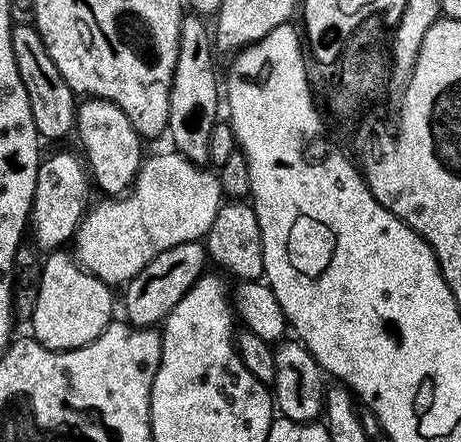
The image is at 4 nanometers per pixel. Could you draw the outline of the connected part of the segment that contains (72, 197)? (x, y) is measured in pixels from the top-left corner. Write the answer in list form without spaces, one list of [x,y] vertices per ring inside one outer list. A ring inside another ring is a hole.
[[[53,154],[44,159],[37,170],[35,180],[35,196],[31,211],[31,238],[41,242],[45,252],[53,252],[58,249],[60,242],[65,242],[74,237],[81,219],[87,213],[85,201],[89,198],[89,186],[91,190],[91,175],[86,163],[80,157],[73,154]]]

